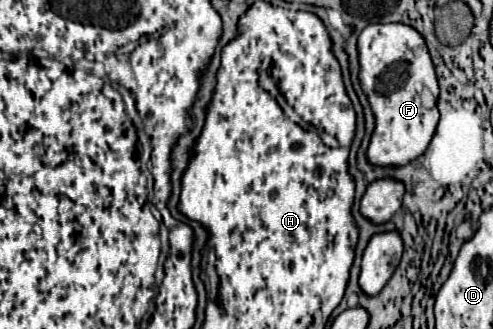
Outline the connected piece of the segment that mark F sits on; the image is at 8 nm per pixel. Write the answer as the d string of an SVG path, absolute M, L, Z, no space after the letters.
M393 22L393 24L369 24L361 36L359 36L359 64L361 64L361 86L365 94L369 96L369 102L375 112L375 132L367 150L367 158L375 166L403 166L409 160L415 160L421 156L429 142L435 136L437 124L439 124L439 82L435 74L433 60L429 56L425 38L407 24Z

